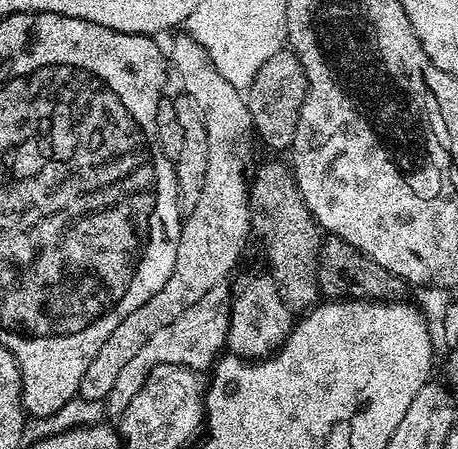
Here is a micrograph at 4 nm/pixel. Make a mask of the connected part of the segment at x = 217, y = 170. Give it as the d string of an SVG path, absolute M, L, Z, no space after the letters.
M185 33L175 34L172 51L168 55L168 63L178 74L178 79L182 82L181 90L190 96L199 113L202 114L204 129L206 130L206 160L208 169L204 177L204 189L200 189L200 197L196 205L189 208L182 224L180 241L176 245L176 265L172 265L172 277L164 281L164 289L160 293L152 293L140 309L128 313L116 329L108 336L108 341L100 345L100 353L92 357L92 365L88 365L88 370L84 372L84 381L80 381L78 395L84 399L105 400L106 394L116 385L116 373L128 365L128 360L136 357L136 352L149 341L164 325L172 325L184 309L192 309L208 289L219 286L223 282L222 278L233 269L238 263L238 257L246 245L246 238L252 235L252 216L250 214L250 189L248 186L248 171L246 175L246 138L252 135L252 117L246 104L246 97L243 92L238 91L228 81L224 81L223 75L216 70L216 65L212 65L212 57L204 53L204 49L196 42L191 35Z

